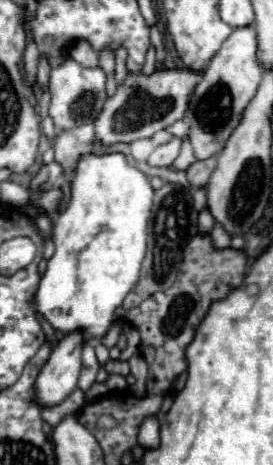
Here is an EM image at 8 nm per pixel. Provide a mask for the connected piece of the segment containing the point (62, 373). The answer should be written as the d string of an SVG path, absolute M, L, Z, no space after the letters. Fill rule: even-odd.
M76 331L62 337L62 341L58 341L58 345L52 349L34 383L34 401L40 407L58 405L76 389L82 367L82 347L84 339Z

